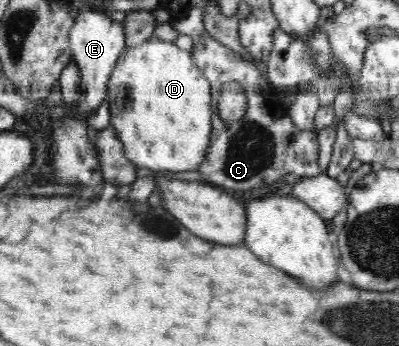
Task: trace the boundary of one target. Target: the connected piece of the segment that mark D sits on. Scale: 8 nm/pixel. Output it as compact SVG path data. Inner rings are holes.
M149 38L148 41L141 42L140 45L126 47L120 54L119 60L116 61L115 67L112 69L111 77L107 84L107 95L105 97L109 110L111 110L111 128L115 130L116 136L123 144L125 155L135 164L142 168L157 172L159 170L183 172L196 171L200 166L200 162L204 160L207 153L208 142L210 141L210 133L212 130L212 112L210 107L210 83L205 79L203 73L195 65L193 51L185 51L179 49L175 42L162 41L161 38Z

